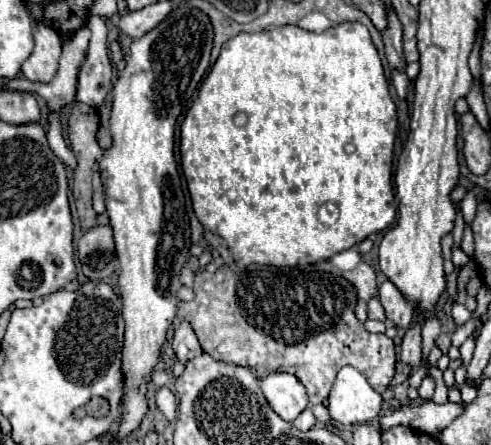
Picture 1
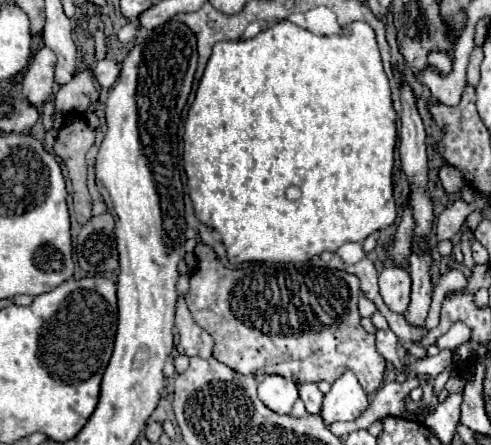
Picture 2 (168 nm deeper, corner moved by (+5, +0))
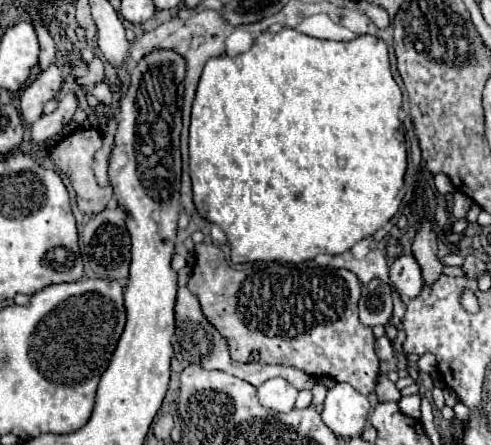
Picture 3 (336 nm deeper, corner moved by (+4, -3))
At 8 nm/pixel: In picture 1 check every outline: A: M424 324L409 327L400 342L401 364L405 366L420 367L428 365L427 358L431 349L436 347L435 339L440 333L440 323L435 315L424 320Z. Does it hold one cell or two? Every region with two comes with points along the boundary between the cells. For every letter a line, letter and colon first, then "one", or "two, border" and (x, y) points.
A: two, border (422, 327), (420, 332), (422, 363)

